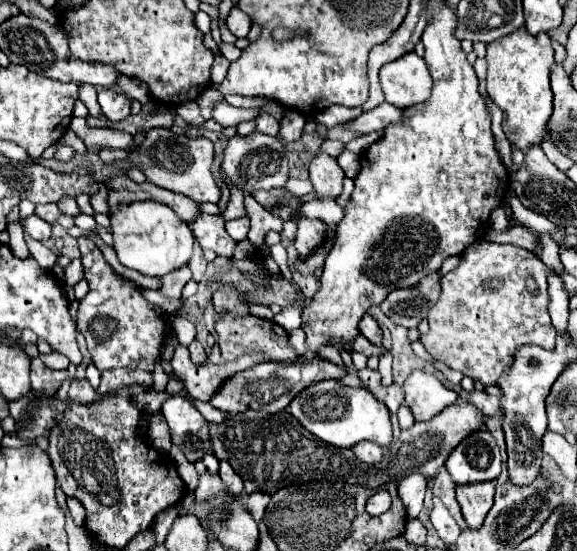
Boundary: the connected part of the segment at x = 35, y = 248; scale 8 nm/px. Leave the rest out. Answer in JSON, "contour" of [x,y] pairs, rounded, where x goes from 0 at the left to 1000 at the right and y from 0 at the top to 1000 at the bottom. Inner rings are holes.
{"contour":[[[43,425],[43,437],[52,461],[76,490],[88,490],[97,477],[99,465],[87,452],[78,448],[71,439],[55,434]]]}

